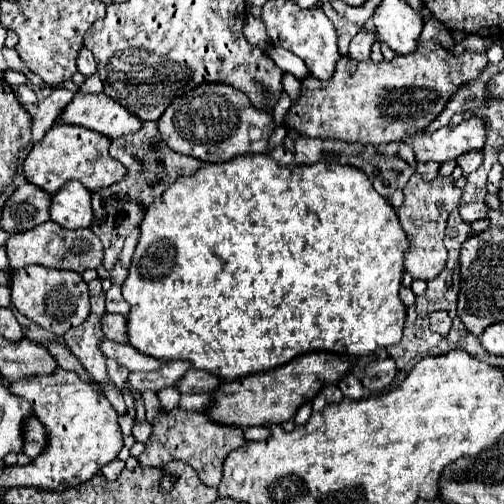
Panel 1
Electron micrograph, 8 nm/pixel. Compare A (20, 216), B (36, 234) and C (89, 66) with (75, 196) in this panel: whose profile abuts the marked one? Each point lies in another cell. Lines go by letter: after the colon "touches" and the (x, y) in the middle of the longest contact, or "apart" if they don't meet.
A: touches (50, 207)
B: touches (67, 227)
C: apart

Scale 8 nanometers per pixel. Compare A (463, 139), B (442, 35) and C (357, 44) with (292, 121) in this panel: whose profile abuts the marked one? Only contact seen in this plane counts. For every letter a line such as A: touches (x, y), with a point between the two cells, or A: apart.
A: touches (413, 134)
B: touches (435, 43)
C: touches (357, 59)

